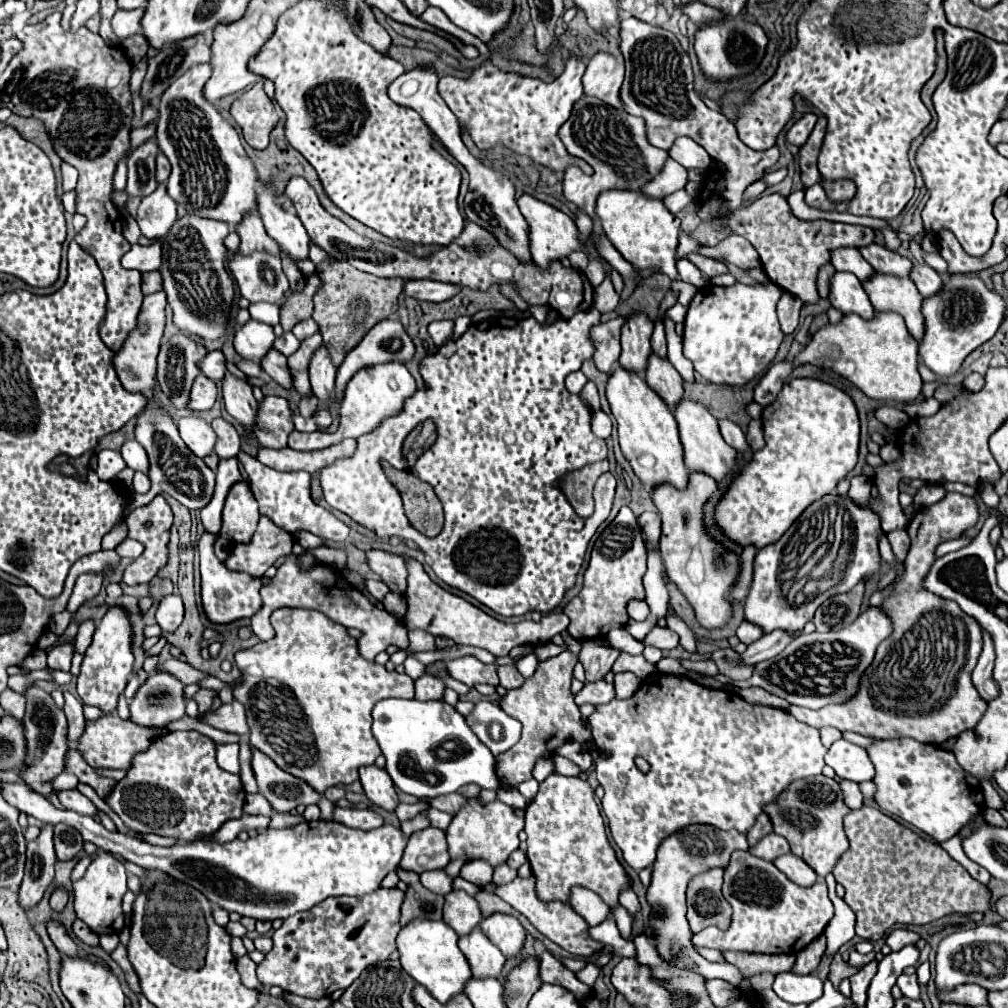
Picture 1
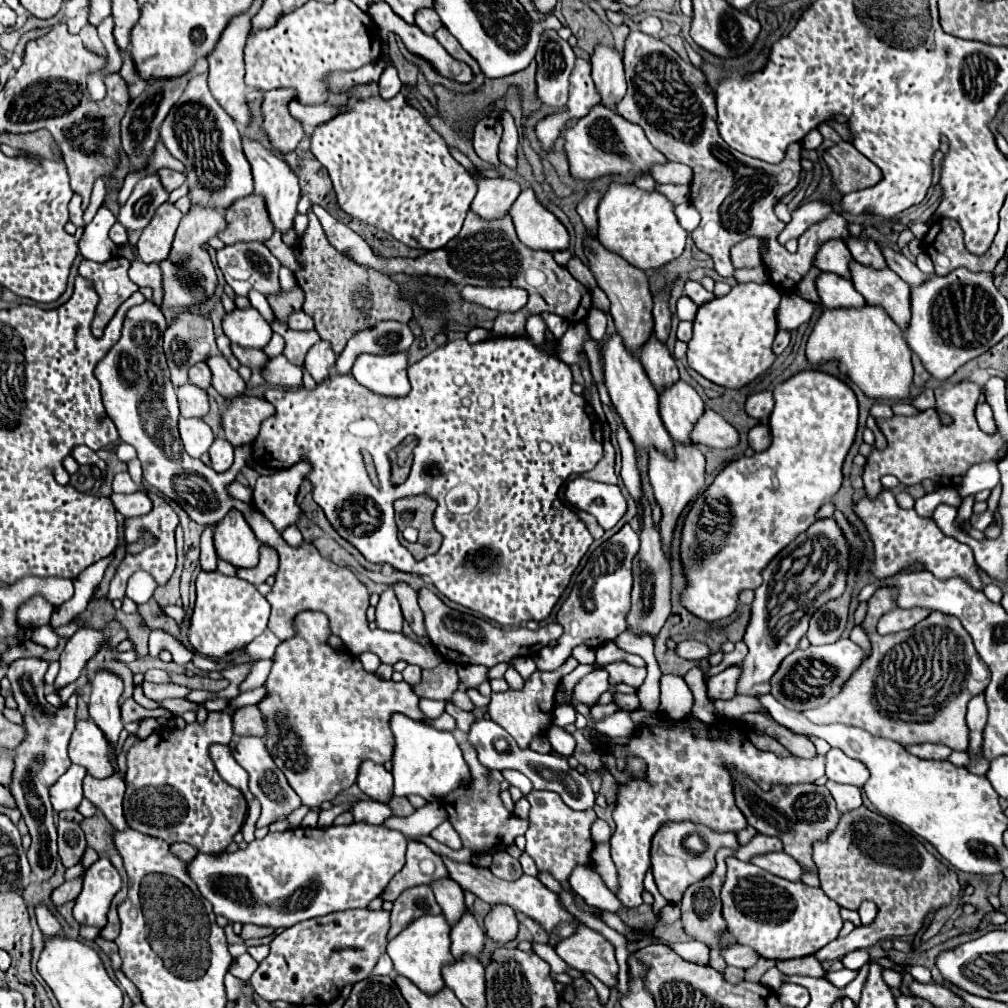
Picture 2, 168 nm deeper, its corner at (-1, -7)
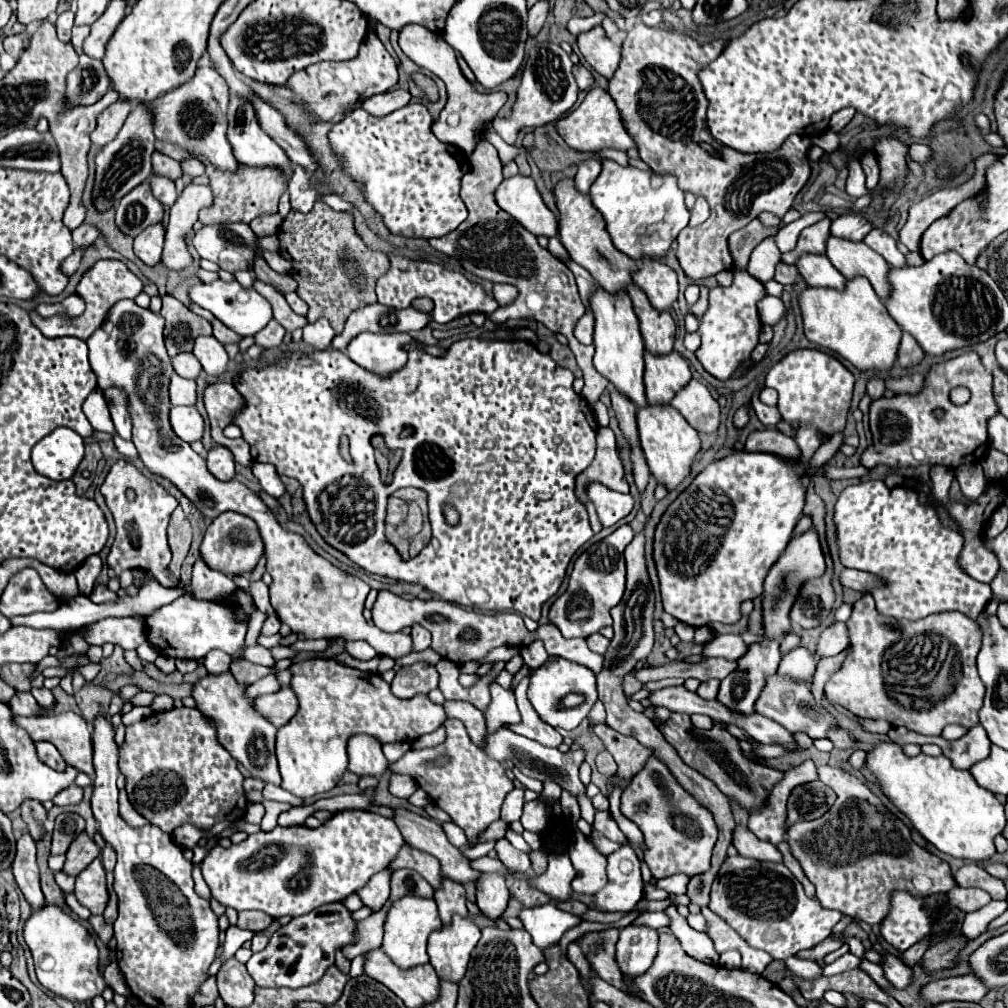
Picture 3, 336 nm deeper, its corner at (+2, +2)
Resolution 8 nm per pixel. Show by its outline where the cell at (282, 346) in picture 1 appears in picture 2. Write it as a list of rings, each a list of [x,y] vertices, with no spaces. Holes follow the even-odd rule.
[[[272,334],[272,340],[270,340],[268,346],[264,348],[264,352],[266,352],[270,358],[274,358],[274,356],[280,356],[280,354],[284,352],[284,346],[286,346],[284,338],[282,338],[280,334]]]

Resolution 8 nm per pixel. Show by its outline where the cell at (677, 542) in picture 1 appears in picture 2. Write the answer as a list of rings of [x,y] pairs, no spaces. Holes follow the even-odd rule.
[[[676,444],[676,458],[674,460],[664,458],[664,454],[660,454],[656,450],[650,452],[648,478],[650,478],[650,484],[652,484],[654,498],[656,498],[658,506],[662,508],[660,534],[662,534],[662,540],[664,540],[664,552],[666,552],[666,556],[670,556],[670,544],[672,544],[676,522],[678,522],[680,514],[684,512],[684,508],[696,496],[700,496],[706,490],[706,478],[704,478],[704,474],[706,474],[706,470],[704,470],[704,454],[696,446],[680,446],[680,444]]]

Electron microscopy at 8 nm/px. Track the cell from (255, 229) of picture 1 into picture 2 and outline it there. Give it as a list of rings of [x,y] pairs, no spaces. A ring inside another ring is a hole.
[[[250,194],[246,198],[236,200],[226,212],[228,228],[218,234],[218,238],[224,244],[236,244],[236,242],[266,242],[274,228],[268,220],[264,200],[256,194]]]

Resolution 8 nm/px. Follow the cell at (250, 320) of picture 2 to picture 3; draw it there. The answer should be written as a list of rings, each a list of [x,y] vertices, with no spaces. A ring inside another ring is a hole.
[[[217,279],[213,283],[195,283],[189,287],[189,297],[199,307],[211,311],[219,321],[223,321],[229,329],[233,329],[241,337],[255,335],[259,329],[263,329],[273,319],[273,311],[271,311],[269,301],[265,301],[265,297],[261,297],[253,287],[251,289],[241,287],[237,281],[227,283],[223,279]]]

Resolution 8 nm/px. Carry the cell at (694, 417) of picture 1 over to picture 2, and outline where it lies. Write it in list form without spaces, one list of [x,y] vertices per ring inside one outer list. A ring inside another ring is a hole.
[[[678,380],[660,394],[660,416],[676,444],[696,446],[690,434],[700,414],[704,414],[704,402],[690,384]]]

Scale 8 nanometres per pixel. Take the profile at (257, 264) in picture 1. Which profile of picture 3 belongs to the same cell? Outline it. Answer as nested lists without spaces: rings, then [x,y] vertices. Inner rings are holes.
[[[245,223],[203,225],[191,239],[203,259],[217,263],[221,269],[231,273],[253,265],[255,241],[257,235]]]

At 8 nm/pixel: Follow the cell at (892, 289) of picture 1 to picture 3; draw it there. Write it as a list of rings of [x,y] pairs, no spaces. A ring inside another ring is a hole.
[[[829,237],[825,255],[833,263],[833,267],[837,267],[837,271],[843,273],[843,277],[851,279],[855,275],[863,275],[869,279],[875,293],[883,301],[889,297],[891,293],[891,287],[887,281],[889,265],[883,261],[879,253],[875,253],[863,241],[847,241],[847,239]]]

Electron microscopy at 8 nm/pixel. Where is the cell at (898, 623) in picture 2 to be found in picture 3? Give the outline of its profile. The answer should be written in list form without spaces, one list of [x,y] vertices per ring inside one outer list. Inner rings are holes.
[[[863,481],[857,485],[849,485],[843,489],[843,493],[835,503],[833,521],[835,521],[839,559],[843,567],[869,571],[885,581],[883,587],[869,589],[863,593],[873,595],[877,603],[877,611],[887,617],[915,621],[933,613],[959,611],[975,621],[993,597],[989,585],[977,583],[975,579],[971,579],[959,569],[957,557],[963,549],[963,537],[955,529],[949,529],[939,521],[933,503],[925,503],[925,505],[919,503],[917,489],[903,485],[889,489],[883,481]]]

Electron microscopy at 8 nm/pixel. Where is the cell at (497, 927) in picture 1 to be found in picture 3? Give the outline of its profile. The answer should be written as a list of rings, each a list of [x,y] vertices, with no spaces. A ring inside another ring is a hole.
[[[481,873],[481,877],[475,881],[475,889],[477,907],[481,913],[489,919],[501,917],[509,901],[505,877],[501,873]]]

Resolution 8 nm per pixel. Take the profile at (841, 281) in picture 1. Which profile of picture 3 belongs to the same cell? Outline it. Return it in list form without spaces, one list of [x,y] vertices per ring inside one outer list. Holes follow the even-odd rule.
[[[809,253],[807,257],[799,257],[795,261],[795,267],[811,287],[833,287],[833,289],[845,287],[845,277],[831,265],[831,261],[825,255]]]

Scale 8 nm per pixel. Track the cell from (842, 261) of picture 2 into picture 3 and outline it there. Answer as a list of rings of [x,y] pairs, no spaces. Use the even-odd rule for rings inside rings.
[[[825,217],[825,219],[817,221],[815,225],[803,229],[799,235],[797,247],[791,253],[783,253],[781,261],[787,265],[793,265],[795,259],[805,255],[805,253],[825,253],[825,241],[829,237],[829,225],[831,225],[831,219]]]

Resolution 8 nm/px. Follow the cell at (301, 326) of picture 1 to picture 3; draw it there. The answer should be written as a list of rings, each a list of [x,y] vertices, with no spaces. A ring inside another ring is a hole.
[[[285,293],[285,299],[287,299],[289,307],[291,307],[297,315],[307,315],[307,303],[305,303],[297,293]]]

